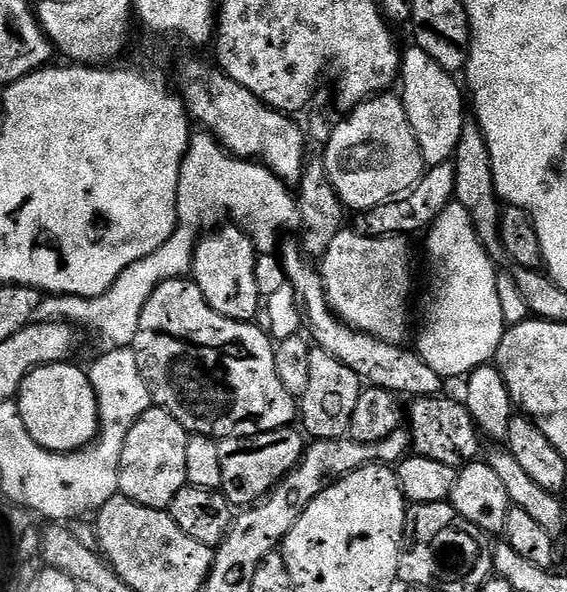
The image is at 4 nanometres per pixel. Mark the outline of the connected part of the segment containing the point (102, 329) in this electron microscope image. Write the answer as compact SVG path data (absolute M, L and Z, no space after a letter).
M198 129L191 134L190 144L182 159L182 168L178 178L178 222L174 235L168 237L168 241L164 241L164 245L160 245L160 249L156 249L156 253L148 253L148 257L136 261L136 265L128 265L128 269L124 269L124 273L120 273L120 277L116 277L114 284L103 295L97 295L91 299L75 295L55 295L43 298L34 314L35 320L43 325L63 322L74 329L87 327L92 334L99 335L106 342L107 348L130 347L136 337L136 329L140 325L140 313L144 309L144 305L148 305L148 297L152 297L152 293L160 285L164 285L164 281L180 279L191 274L194 266L196 240L203 230L203 228L201 229L202 222L205 219L220 218L222 211L227 211L234 218L231 220L245 231L258 255L275 254L283 242L282 234L289 227L297 228L300 223L295 196L286 182L280 177L276 177L276 173L272 173L262 163L231 157L222 150L218 140L210 132Z

